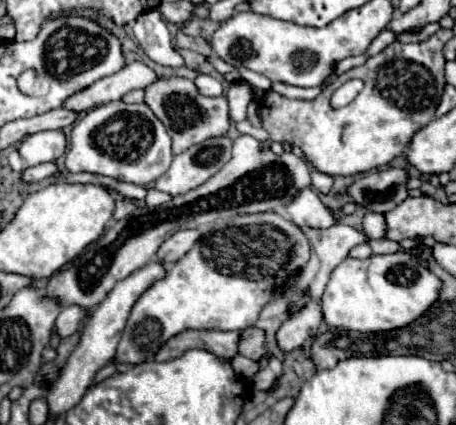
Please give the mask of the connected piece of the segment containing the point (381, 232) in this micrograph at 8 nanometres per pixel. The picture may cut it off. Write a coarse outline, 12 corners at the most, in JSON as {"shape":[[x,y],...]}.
{"shape":[[365,214],[363,230],[369,238],[385,236],[385,218]]}

